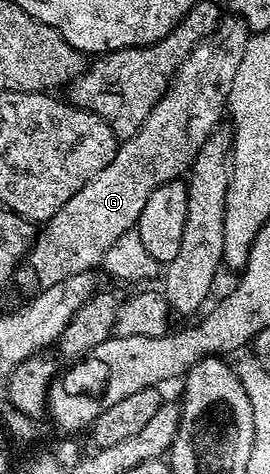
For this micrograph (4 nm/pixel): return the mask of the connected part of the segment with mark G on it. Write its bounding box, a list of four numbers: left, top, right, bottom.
[16,16,251,291]

